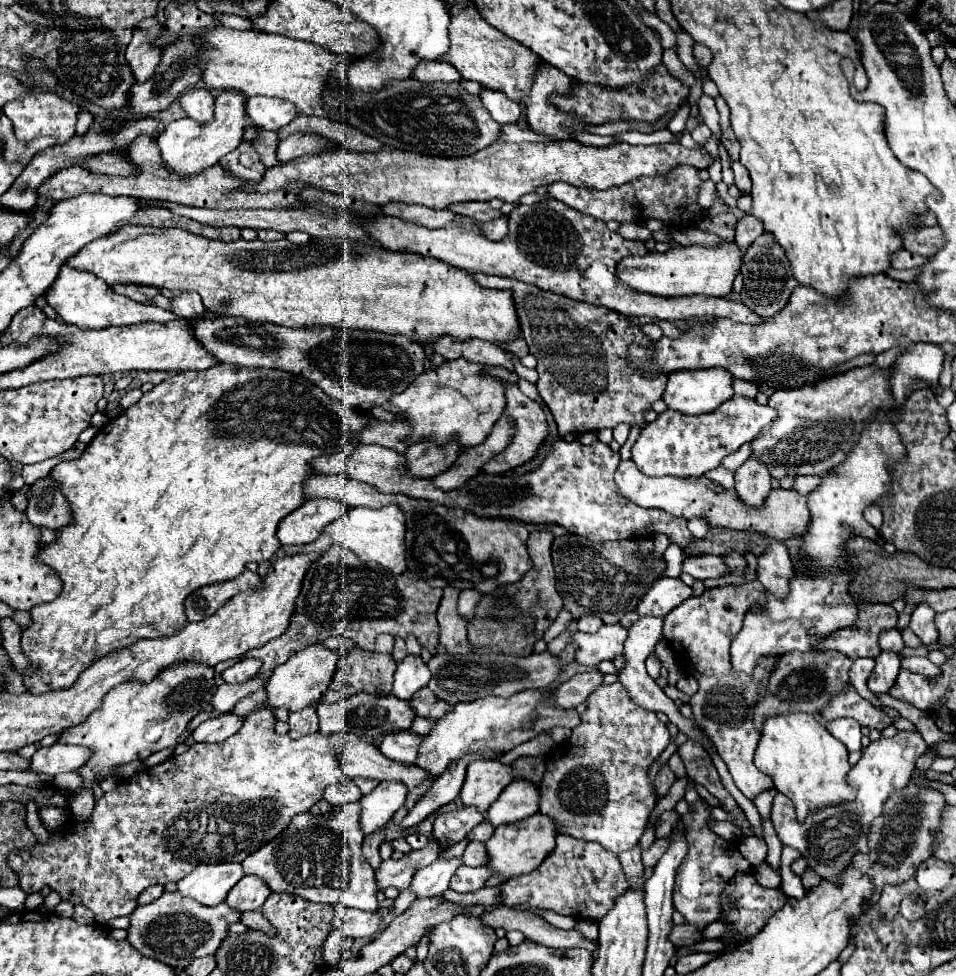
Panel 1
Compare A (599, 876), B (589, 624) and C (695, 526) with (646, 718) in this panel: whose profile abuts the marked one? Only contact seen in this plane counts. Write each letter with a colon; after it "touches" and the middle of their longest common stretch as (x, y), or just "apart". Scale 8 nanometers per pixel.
A: touches (589, 841)
B: apart
C: apart

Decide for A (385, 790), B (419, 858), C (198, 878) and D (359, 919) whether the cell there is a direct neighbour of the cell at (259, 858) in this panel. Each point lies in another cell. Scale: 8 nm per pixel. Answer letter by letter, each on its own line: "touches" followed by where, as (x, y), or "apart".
A: touches (358, 821)
B: touches (375, 880)
C: touches (242, 869)
D: touches (355, 908)

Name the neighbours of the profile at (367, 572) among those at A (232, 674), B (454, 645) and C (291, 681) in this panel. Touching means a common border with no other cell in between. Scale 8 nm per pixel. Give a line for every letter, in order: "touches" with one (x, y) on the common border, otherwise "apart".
A: touches (254, 658)
B: touches (436, 617)
C: touches (292, 654)

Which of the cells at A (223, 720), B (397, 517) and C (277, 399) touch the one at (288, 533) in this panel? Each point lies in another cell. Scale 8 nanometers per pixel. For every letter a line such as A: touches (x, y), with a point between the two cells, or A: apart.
A: apart
B: touches (338, 517)
C: touches (283, 518)

